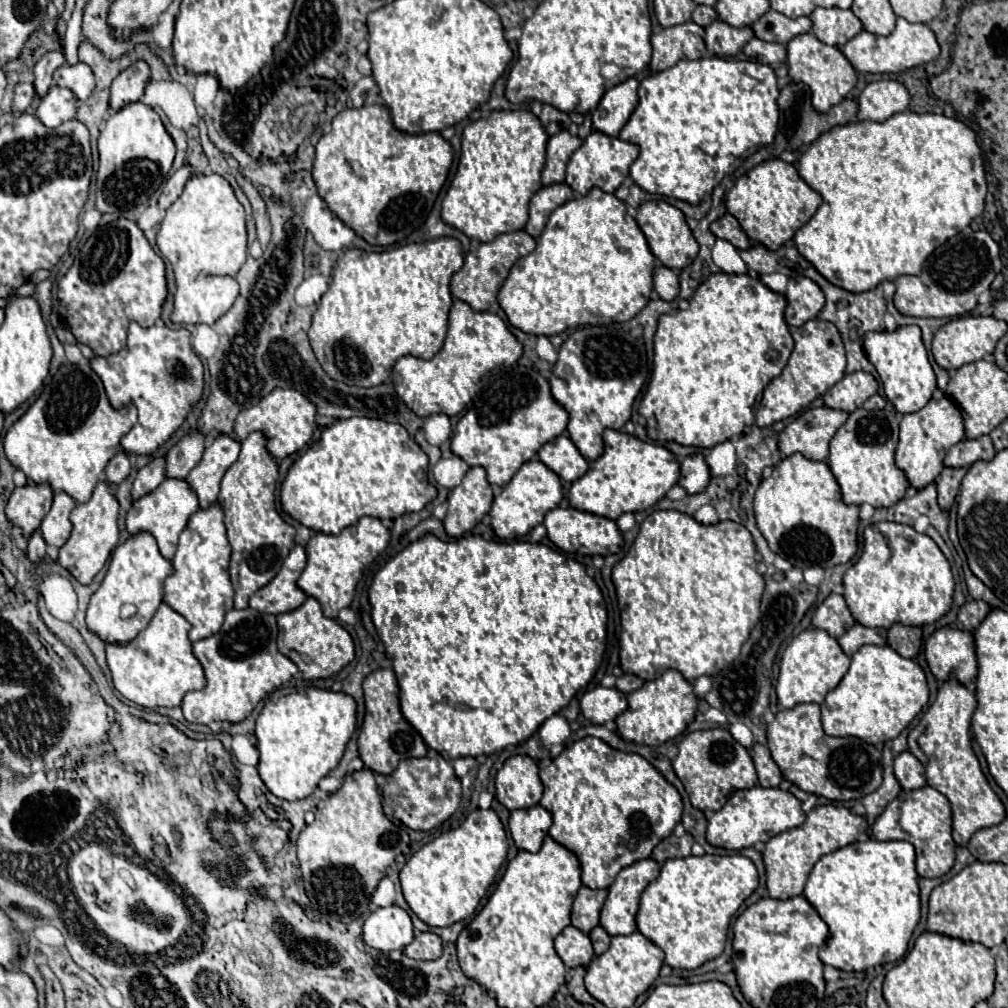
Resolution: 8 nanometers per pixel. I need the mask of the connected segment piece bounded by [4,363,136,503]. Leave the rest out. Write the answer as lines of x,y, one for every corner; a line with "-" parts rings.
66,363
44,387
24,417
4,437
6,459
32,483
48,483
54,491
68,493
76,503
86,503
102,479
104,467
120,449
120,439
134,427
136,409
112,409
100,377
88,363

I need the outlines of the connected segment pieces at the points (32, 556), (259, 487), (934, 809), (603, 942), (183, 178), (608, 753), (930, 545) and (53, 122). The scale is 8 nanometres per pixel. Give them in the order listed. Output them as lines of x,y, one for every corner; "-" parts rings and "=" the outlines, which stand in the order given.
38,531
32,533
32,537
28,539
28,551
26,551
28,559
34,563
34,565
40,565
40,561
46,559
46,543
42,539
42,535
=
250,433
242,443
236,463
226,471
220,483
218,503
224,509
224,525
232,547
230,581
234,587
234,607
246,609
248,599
264,587
282,567
284,557
294,547
294,527
284,523
274,507
274,487
278,481
278,467
266,451
262,433
=
922,787
916,791
902,791
882,815
876,817
872,825
872,839
876,841
890,841
890,839
904,839
914,845
916,849
916,873
920,877
942,877
954,865
954,841
952,841
952,811
948,799
932,789
=
598,925
590,931
590,939
592,939
592,945
594,945
594,955
602,955
610,947
612,937
=
184,165
184,167
180,167
172,177
166,179
166,183
164,183
164,187
162,187
162,195
160,195
160,199
158,199
160,209
166,211
166,209
180,197
182,189
184,189
184,185
186,185
186,181
188,181
190,177
192,177
192,167
190,167
190,165
=
584,737
566,747
546,769
540,771
540,779
544,785
540,805
550,811
554,819
548,835
578,857
582,883
590,889
608,889
624,867
648,859
654,847
672,833
682,817
680,793
644,757
616,751
596,737
=
880,521
864,529
860,559
844,573
844,599
864,627
890,629
894,623
924,627
950,611
954,577
938,545
910,525
=
52,85
50,91
40,99
34,115
46,127
58,127
76,115
76,97
72,91

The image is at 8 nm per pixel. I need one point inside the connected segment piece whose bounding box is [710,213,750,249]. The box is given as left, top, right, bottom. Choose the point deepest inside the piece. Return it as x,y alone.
726,227

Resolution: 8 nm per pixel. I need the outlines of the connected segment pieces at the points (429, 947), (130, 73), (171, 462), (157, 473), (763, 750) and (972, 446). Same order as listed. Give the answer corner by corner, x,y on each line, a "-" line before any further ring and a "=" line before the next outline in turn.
418,933
410,945
404,947
410,959
438,959
442,955
442,939
434,933
=
138,61
138,63
130,65
112,83
110,107
114,111
120,111
122,107
126,107
130,103
138,103
144,95
144,89
146,89
148,81
150,81
150,69
144,61
=
194,431
192,435
186,435
178,445
174,445
166,455
166,477
184,479
202,459
204,441
204,435
=
156,457
152,463
142,467
136,475
134,487
132,487
132,501
138,501
140,497
152,493
162,481
164,481
164,459
=
754,745
752,747
752,761
758,773
758,781
762,787
778,787
782,781
782,773
774,759
770,757
770,751
766,745
=
988,435
980,439
962,439
944,457
946,467
970,467
976,461
992,461
996,449

